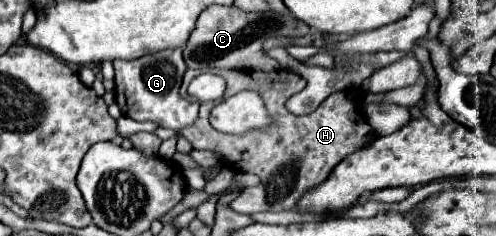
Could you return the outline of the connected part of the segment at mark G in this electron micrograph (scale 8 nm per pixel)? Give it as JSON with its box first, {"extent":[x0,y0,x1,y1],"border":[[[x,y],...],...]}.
{"extent":[115,49,199,131],"border":[[[167,49],[145,55],[135,61],[115,59],[115,101],[125,117],[135,121],[155,121],[161,127],[181,131],[191,125],[199,115],[199,103],[191,105],[179,95],[181,79],[185,73],[185,61],[181,49]]]}

